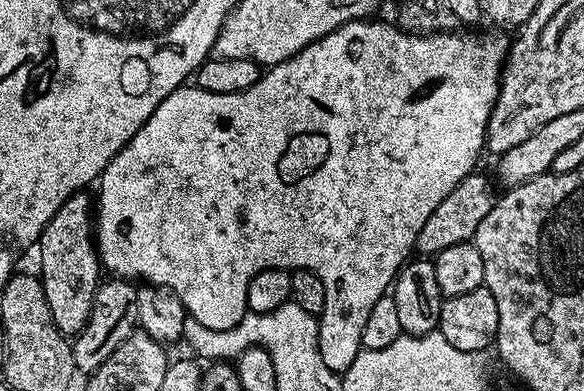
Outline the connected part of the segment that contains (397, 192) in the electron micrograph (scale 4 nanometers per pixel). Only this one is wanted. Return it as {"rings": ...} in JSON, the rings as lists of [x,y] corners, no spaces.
{"rings":[[[374,19],[350,20],[342,24],[308,47],[298,49],[286,60],[278,60],[271,72],[267,71],[243,92],[216,94],[197,86],[183,86],[168,94],[168,98],[156,106],[148,122],[144,122],[144,126],[140,126],[134,137],[118,151],[116,158],[108,162],[97,181],[96,247],[101,267],[105,271],[107,268],[110,271],[107,273],[114,278],[131,282],[142,279],[147,285],[169,288],[186,307],[187,317],[200,322],[200,326],[208,326],[208,330],[232,330],[232,326],[246,316],[248,282],[256,278],[260,270],[308,270],[324,282],[325,315],[334,316],[334,356],[324,355],[324,366],[345,374],[348,366],[356,362],[358,353],[363,351],[362,335],[368,313],[382,296],[391,291],[398,272],[411,259],[418,243],[420,226],[428,222],[428,214],[448,198],[451,190],[475,171],[474,163],[478,155],[483,155],[486,146],[488,118],[494,109],[504,67],[503,53],[498,53],[486,40],[477,40],[474,36],[452,36],[445,32],[411,35],[401,27],[393,28]]]}

